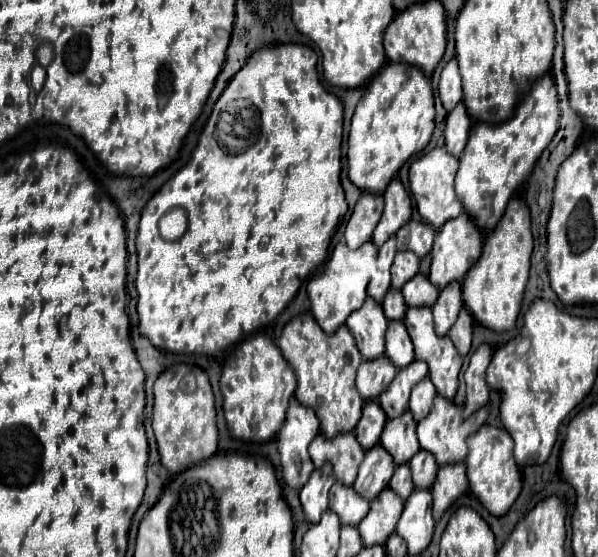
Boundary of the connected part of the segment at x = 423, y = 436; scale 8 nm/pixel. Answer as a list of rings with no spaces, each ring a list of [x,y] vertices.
[[[437,395],[435,401],[433,401],[431,411],[417,425],[417,437],[419,437],[421,447],[427,449],[429,453],[433,453],[439,465],[463,461],[465,455],[467,455],[467,443],[465,443],[465,439],[467,439],[467,435],[475,433],[487,421],[489,409],[491,409],[491,405],[485,405],[485,407],[479,409],[479,413],[473,413],[473,415],[469,415],[465,419],[463,417],[463,411],[465,411],[463,405],[457,405],[455,401],[449,401],[449,399],[443,399],[441,395]]]

